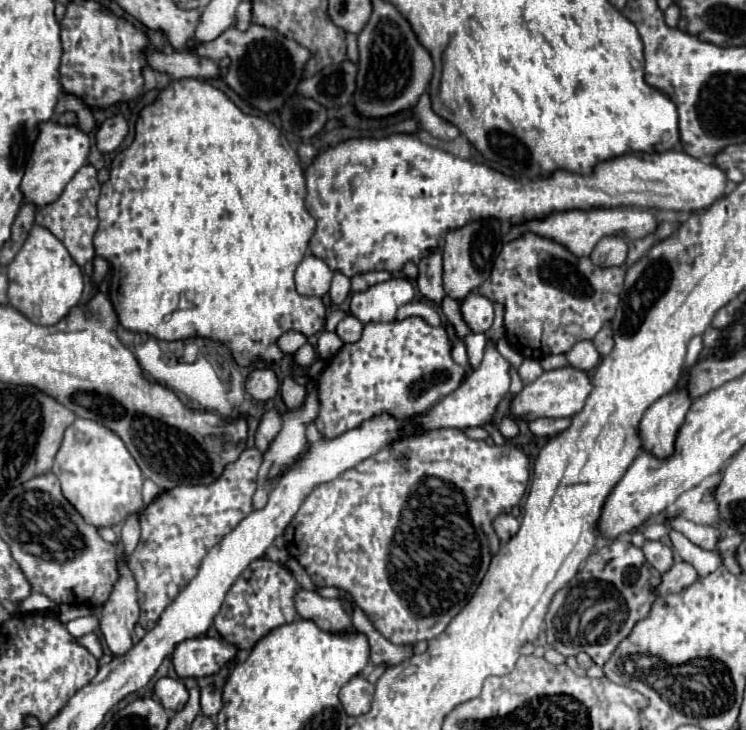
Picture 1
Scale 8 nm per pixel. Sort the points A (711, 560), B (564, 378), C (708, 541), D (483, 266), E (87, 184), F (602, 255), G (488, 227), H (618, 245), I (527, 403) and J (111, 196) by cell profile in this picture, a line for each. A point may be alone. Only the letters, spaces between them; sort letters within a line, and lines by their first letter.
A
B I
C
D G
E
F H
J

